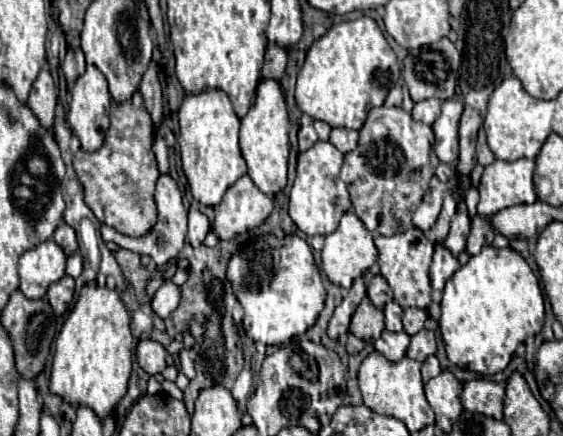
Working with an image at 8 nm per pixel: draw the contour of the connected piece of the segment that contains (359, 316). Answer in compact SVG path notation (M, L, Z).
M365 296L351 318L351 328L349 328L349 332L351 332L353 336L361 338L363 342L375 342L377 336L381 336L383 328L385 328L383 310L375 308L375 306L371 304L371 300Z

